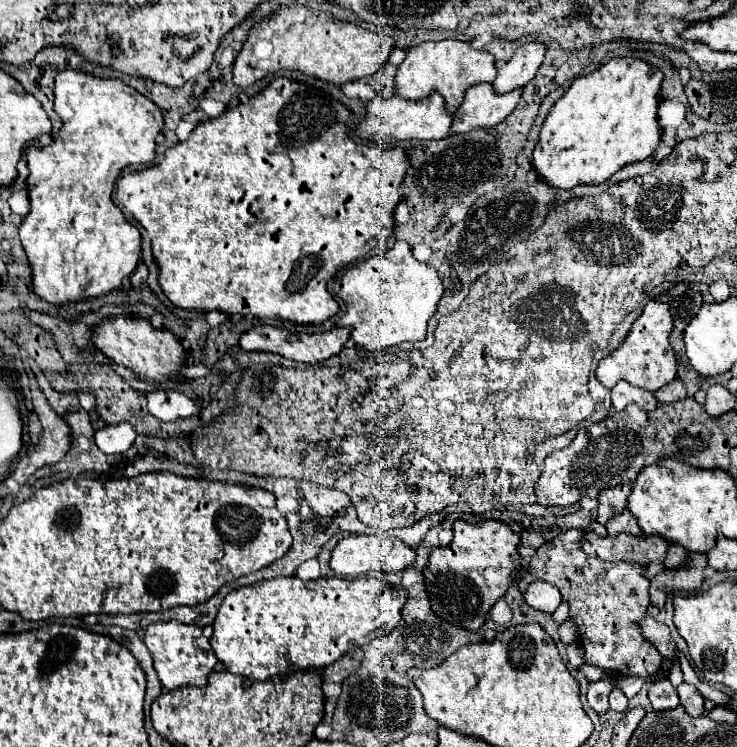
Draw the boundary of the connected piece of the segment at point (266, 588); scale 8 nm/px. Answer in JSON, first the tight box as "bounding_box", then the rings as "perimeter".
{"bounding_box":[210,577,406,681],"perimeter":[[[276,577],[250,587],[238,587],[224,597],[212,625],[214,635],[210,637],[210,645],[218,661],[224,663],[226,671],[254,677],[258,681],[268,681],[274,675],[326,667],[346,655],[352,645],[362,647],[390,633],[400,623],[400,609],[404,607],[404,603],[406,591],[374,577],[320,577],[316,581],[302,581],[298,577]]]}

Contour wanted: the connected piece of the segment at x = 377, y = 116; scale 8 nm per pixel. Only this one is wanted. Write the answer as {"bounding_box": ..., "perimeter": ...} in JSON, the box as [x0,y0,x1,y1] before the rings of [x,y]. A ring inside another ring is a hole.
{"bounding_box":[356,93,452,141],"perimeter":[[[432,93],[430,97],[418,101],[406,101],[396,95],[388,99],[376,95],[374,99],[366,102],[366,116],[362,121],[358,121],[356,134],[366,141],[438,140],[450,133],[450,125],[452,125],[452,115],[446,113],[442,95],[438,93]]]}

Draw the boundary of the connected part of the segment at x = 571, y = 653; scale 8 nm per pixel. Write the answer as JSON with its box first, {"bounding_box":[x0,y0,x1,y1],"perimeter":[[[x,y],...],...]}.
{"bounding_box":[566,643,584,667],"perimeter":[[[572,643],[566,647],[566,653],[568,653],[568,661],[572,667],[580,667],[584,660],[584,648],[581,643]]]}

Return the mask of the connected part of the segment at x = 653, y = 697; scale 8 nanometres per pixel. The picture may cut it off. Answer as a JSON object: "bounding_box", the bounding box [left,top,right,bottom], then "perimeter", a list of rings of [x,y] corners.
{"bounding_box":[648,679,678,711],"perimeter":[[[660,679],[656,681],[650,691],[648,691],[650,703],[654,711],[666,711],[666,709],[674,709],[678,705],[678,693],[672,687],[672,683],[668,679]]]}

